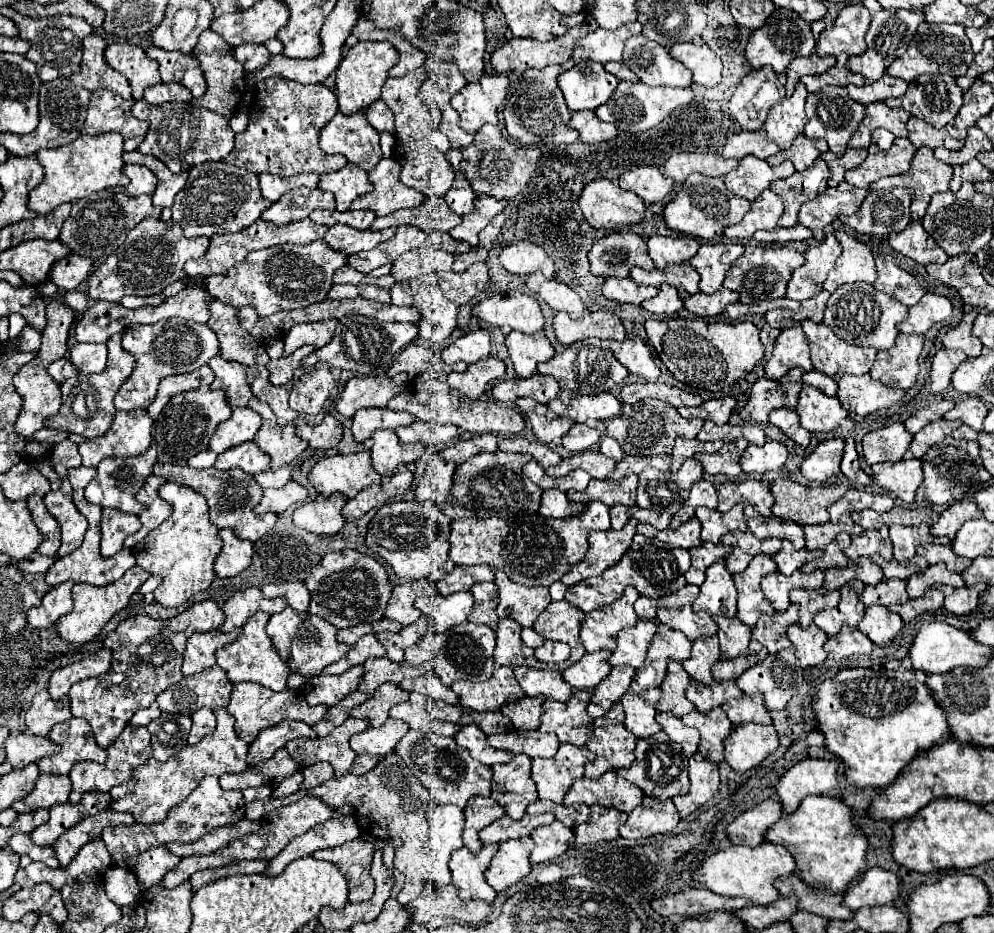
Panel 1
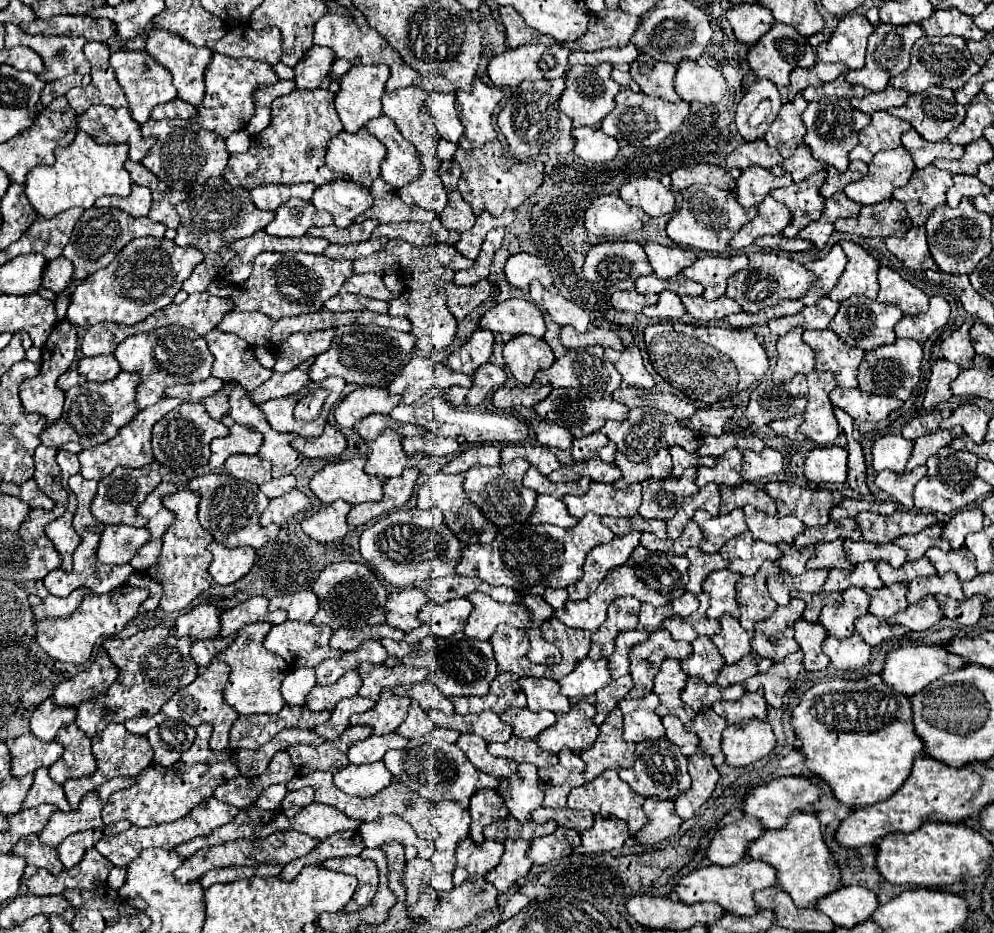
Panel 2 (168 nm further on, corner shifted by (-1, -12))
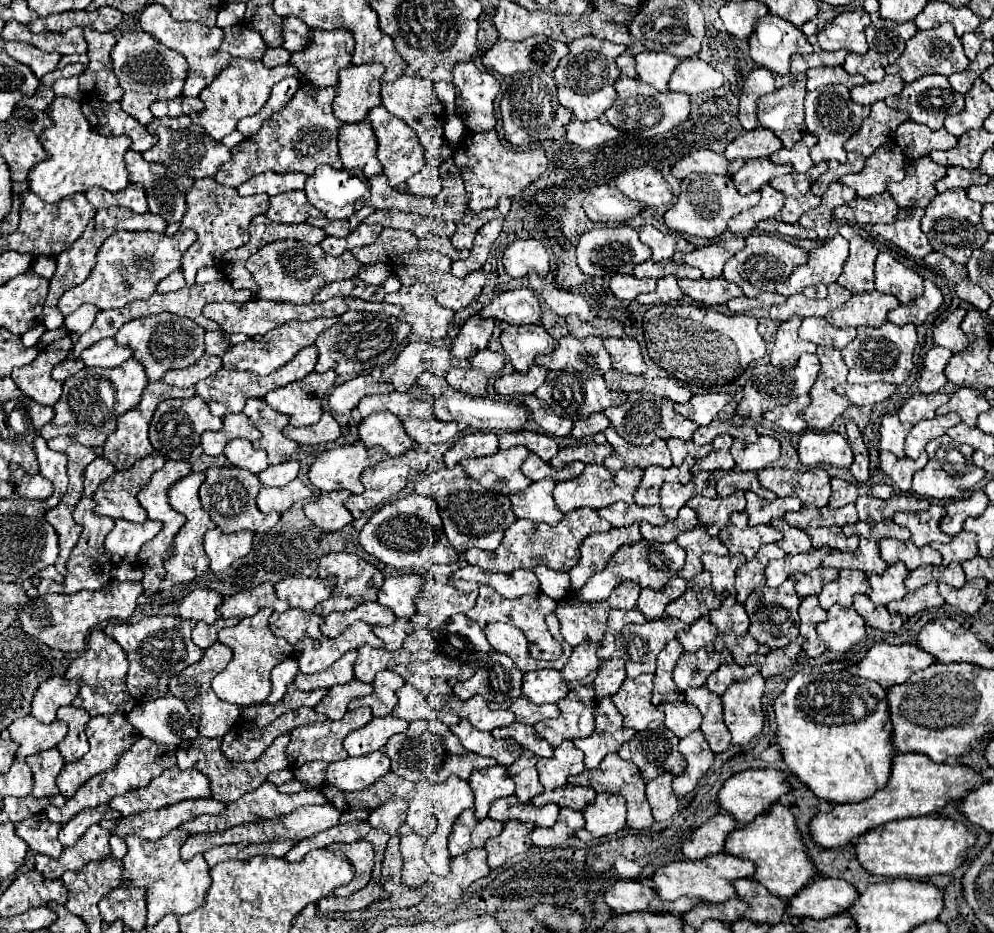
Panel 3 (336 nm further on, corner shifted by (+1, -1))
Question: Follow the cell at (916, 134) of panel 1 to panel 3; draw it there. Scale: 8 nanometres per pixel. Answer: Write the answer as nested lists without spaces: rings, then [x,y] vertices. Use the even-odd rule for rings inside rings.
[[[905,121],[897,127],[897,143],[905,151],[903,155],[909,159],[919,159],[929,155],[933,149],[953,149],[957,145],[957,137],[951,135],[945,127],[931,131],[925,125],[919,125],[915,121]]]

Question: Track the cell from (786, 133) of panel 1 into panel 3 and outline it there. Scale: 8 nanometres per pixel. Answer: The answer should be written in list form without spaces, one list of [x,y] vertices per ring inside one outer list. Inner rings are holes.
[[[799,75],[795,85],[785,85],[759,99],[759,125],[771,129],[783,141],[785,149],[793,147],[807,133],[803,121],[805,93],[805,75]]]

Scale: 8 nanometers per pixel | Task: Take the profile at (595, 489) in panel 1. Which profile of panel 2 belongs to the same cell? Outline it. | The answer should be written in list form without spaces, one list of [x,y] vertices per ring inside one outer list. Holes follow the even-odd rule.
[[[589,484],[587,494],[571,496],[567,494],[563,502],[569,514],[583,518],[593,512],[599,516],[635,516],[641,506],[641,484],[631,484],[625,490],[615,490],[611,484]]]

